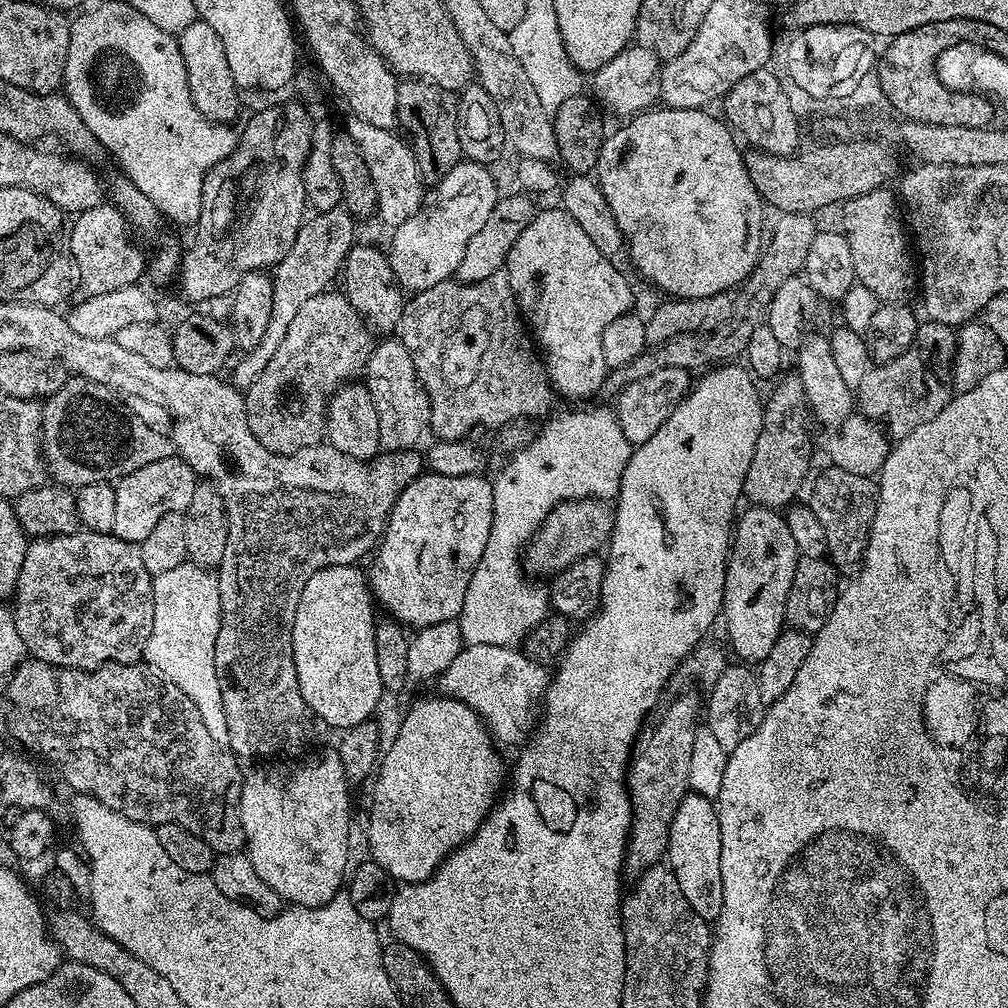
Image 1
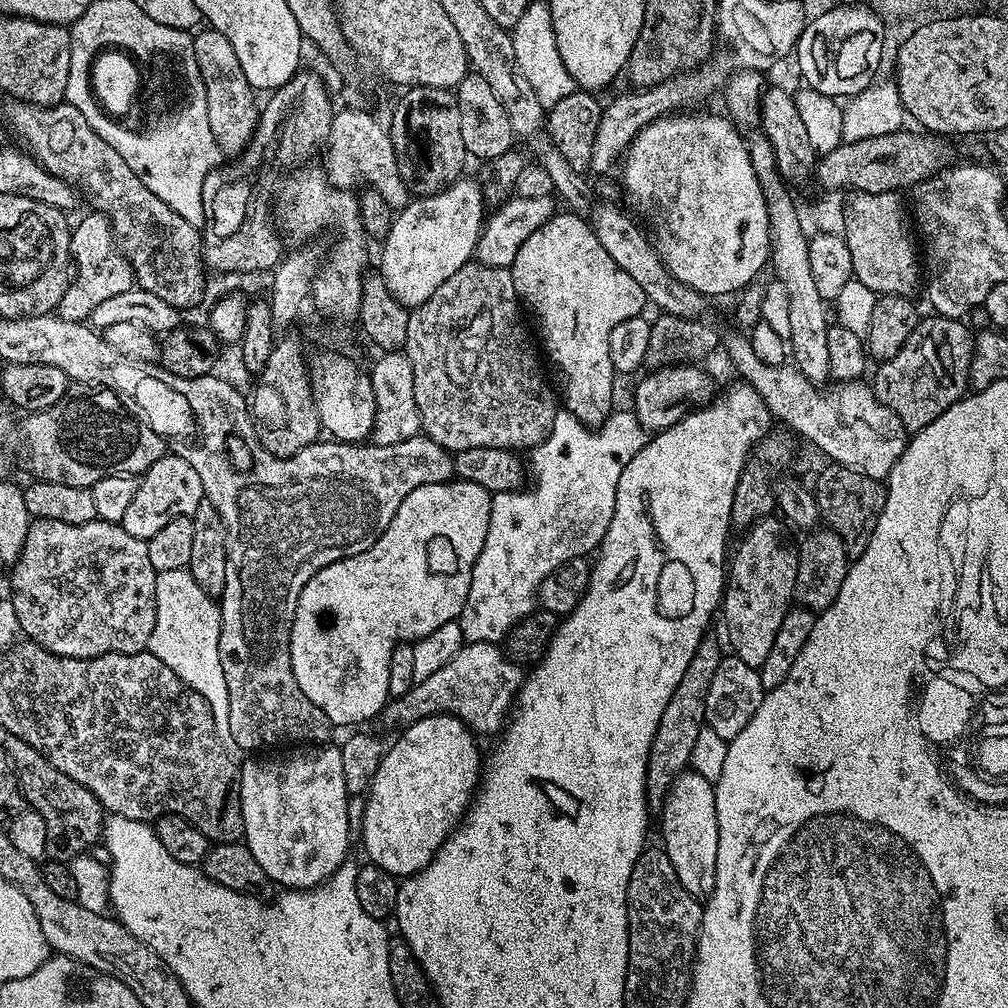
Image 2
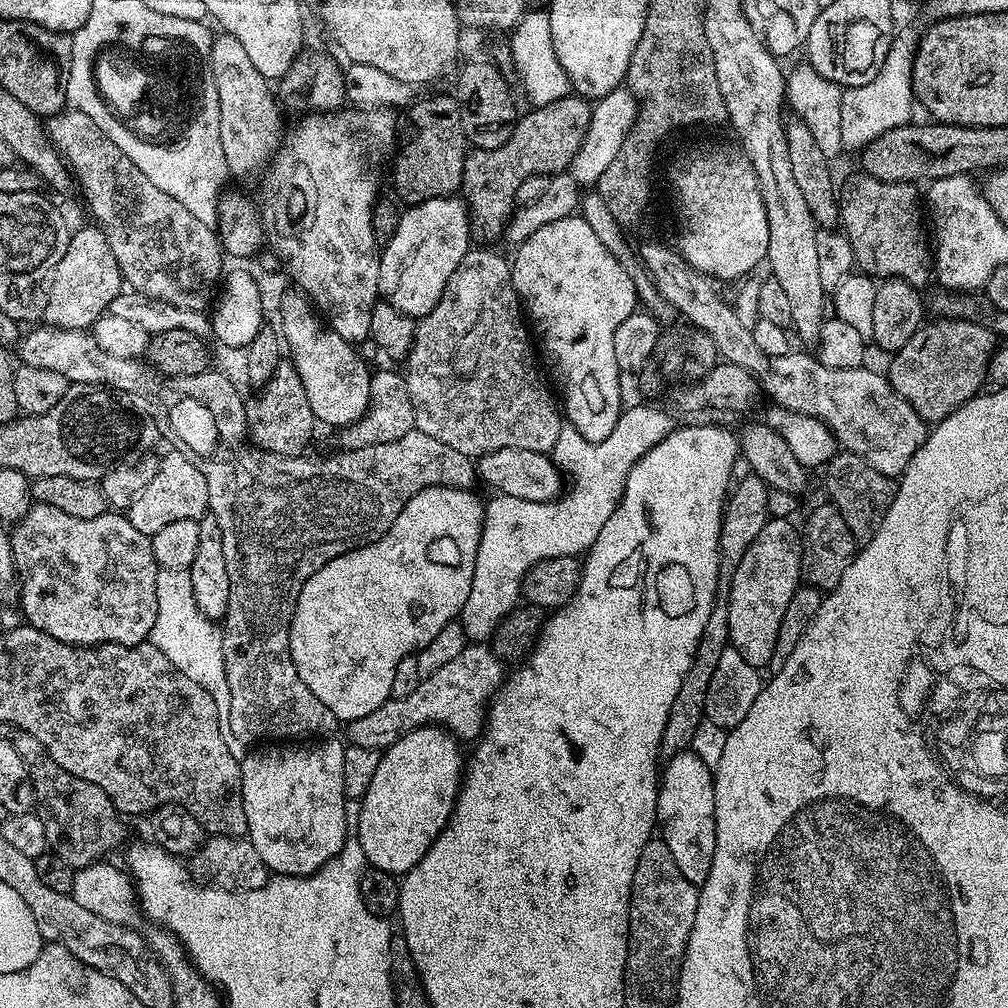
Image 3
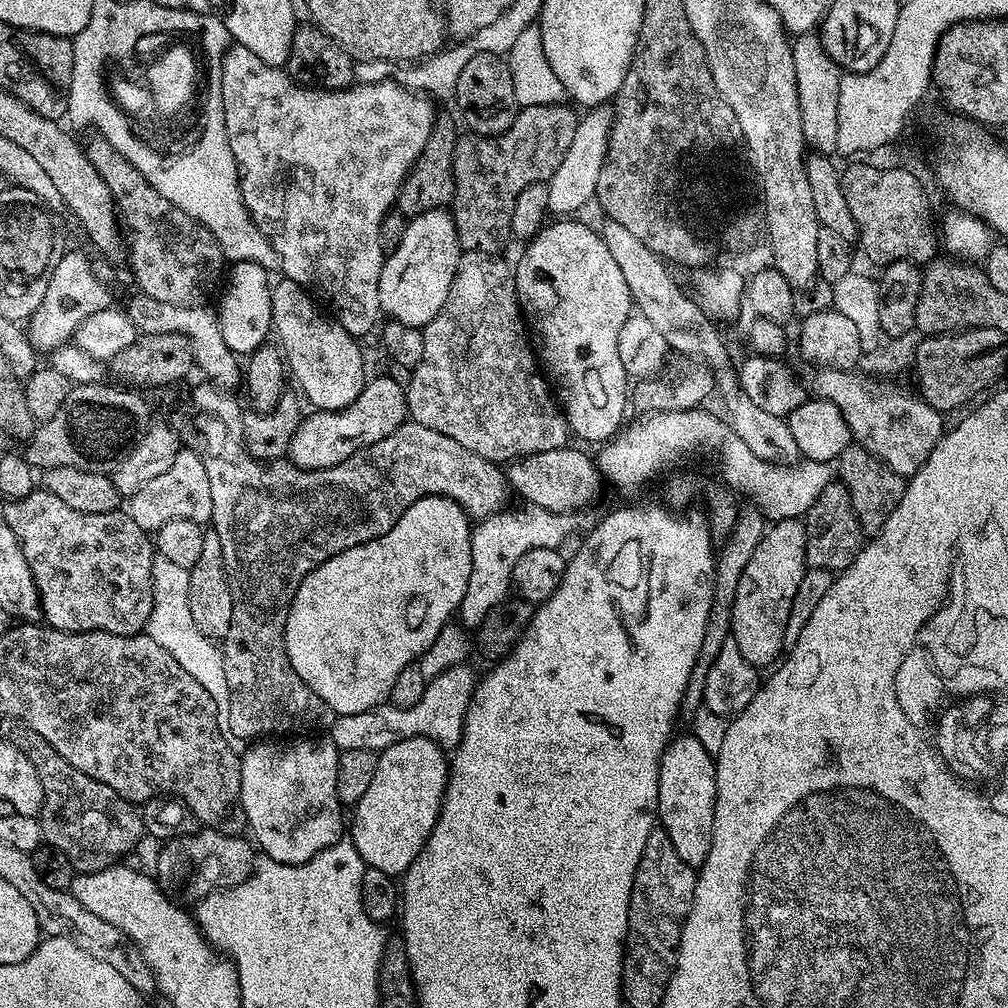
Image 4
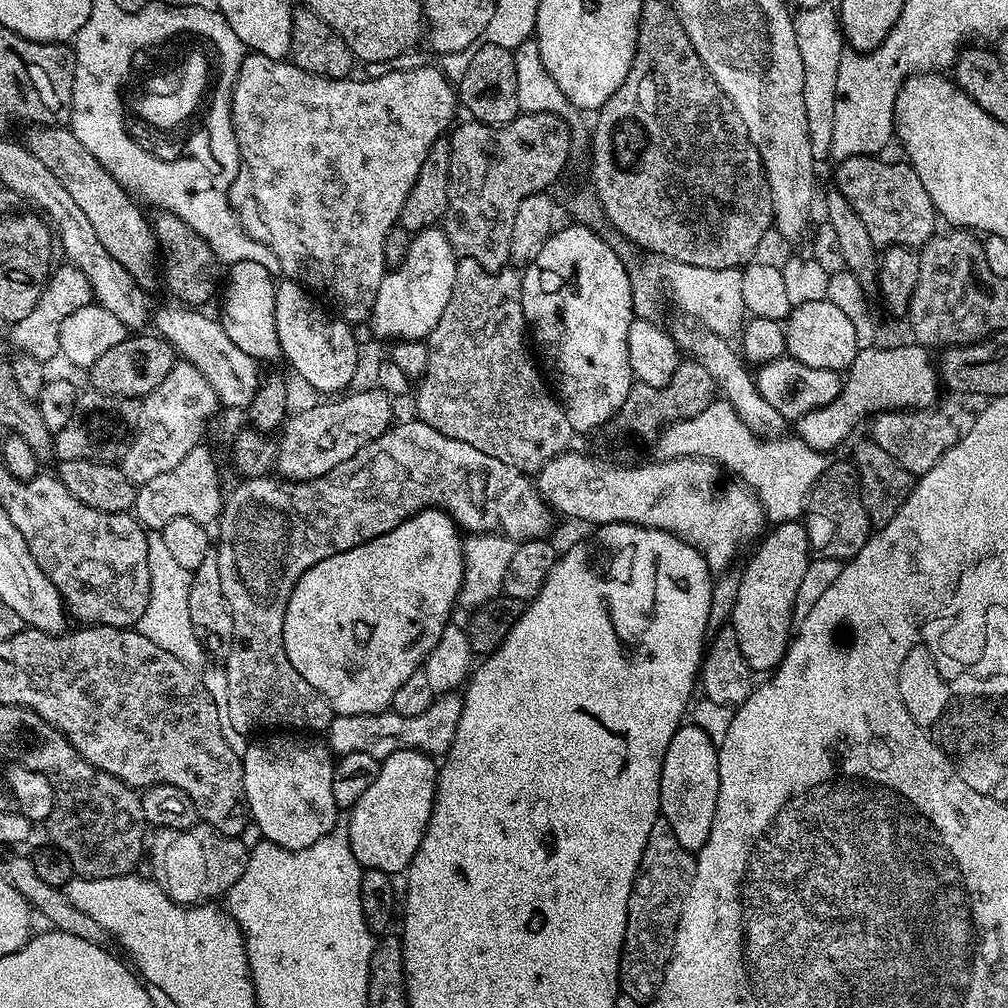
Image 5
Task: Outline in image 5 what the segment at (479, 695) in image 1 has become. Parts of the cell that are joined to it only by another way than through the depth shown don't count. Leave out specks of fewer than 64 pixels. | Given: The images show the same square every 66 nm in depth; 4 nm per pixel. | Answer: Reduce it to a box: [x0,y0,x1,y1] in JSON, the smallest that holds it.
[326,691,462,761]

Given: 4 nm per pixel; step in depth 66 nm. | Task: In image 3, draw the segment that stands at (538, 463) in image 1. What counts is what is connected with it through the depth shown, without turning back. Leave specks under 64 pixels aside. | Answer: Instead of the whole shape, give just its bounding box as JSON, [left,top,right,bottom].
[415,408,674,677]

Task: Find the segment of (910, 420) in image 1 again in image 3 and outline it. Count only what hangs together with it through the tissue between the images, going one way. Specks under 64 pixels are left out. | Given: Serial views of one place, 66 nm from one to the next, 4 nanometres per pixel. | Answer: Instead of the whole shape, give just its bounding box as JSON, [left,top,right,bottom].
[886,318,998,422]

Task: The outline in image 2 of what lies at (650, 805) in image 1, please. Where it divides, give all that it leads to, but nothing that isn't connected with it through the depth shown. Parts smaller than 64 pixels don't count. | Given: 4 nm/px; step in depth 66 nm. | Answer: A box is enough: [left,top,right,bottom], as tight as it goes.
[646,634,722,805]

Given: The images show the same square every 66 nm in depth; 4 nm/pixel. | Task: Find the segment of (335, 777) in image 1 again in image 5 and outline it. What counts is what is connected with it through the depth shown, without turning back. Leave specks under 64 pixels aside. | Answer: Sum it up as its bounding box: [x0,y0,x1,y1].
[242,734,338,852]

